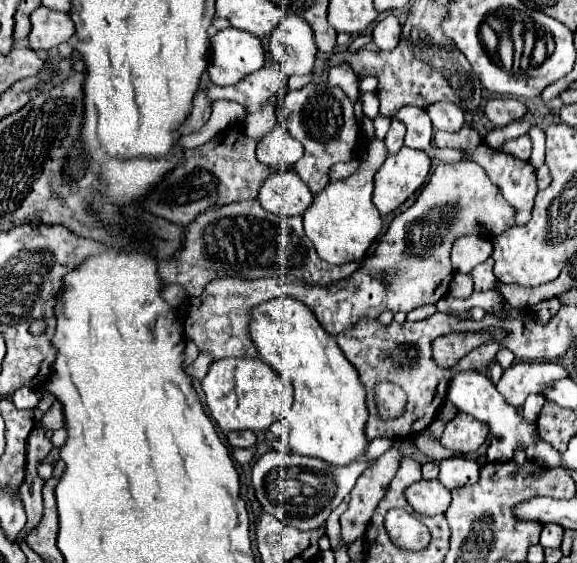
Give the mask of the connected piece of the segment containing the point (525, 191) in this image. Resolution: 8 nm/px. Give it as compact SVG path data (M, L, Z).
M464 125L460 131L456 133L448 133L448 131L436 131L436 137L434 137L434 143L438 147L458 147L458 149L470 149L470 157L472 161L476 161L478 165L484 167L484 171L488 173L488 177L492 179L494 185L498 185L504 193L504 199L508 203L514 205L516 209L516 223L518 225L524 225L524 221L528 221L528 217L532 215L532 201L536 197L536 169L530 161L520 161L516 157L510 157L508 153L500 153L500 151L494 151L494 149L488 149L478 131L472 129L470 125Z

